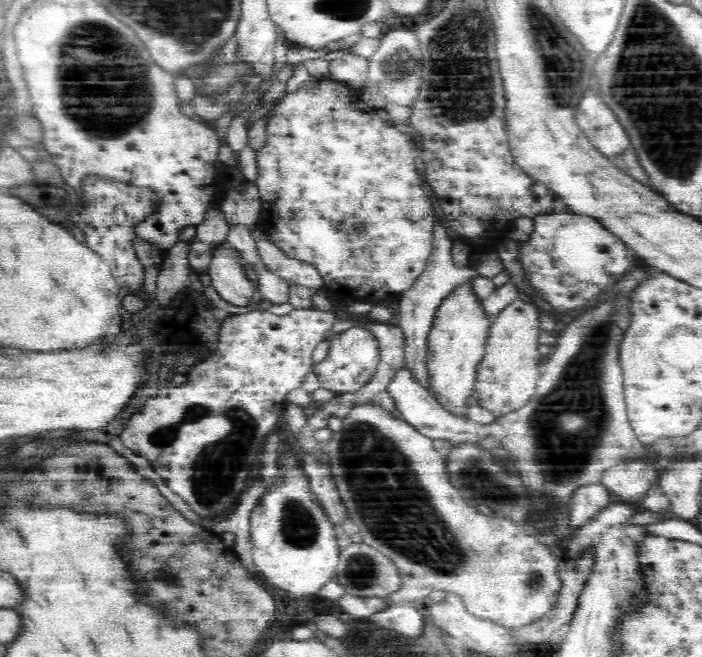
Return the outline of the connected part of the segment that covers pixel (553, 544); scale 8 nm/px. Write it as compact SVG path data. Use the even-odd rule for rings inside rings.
M608 290L596 304L594 301L590 302L572 322L566 323L562 336L558 336L551 352L542 359L532 398L520 408L494 417L490 422L479 423L467 414L456 415L450 412L414 382L405 368L396 374L387 389L406 421L433 440L441 438L455 446L463 443L477 444L486 438L498 441L513 462L513 471L518 476L523 493L530 499L530 503L534 503L534 509L529 510L520 526L534 541L550 549L554 557L558 555L560 561L563 560L564 551L568 550L569 537L565 537L564 523L558 523L558 518L569 509L577 490L599 485L602 470L641 454L642 443L634 432L626 404L626 385L621 363L621 344L634 320L632 294L633 292Z

